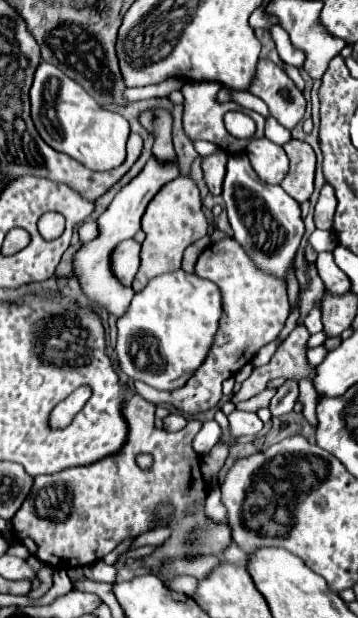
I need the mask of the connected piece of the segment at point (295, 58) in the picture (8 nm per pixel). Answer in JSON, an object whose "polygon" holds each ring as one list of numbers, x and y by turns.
{"polygon":[[276,24,276,26,270,30,270,34,272,34,272,38,276,40,276,50,278,50,280,58,282,58,286,64,290,64,290,66,302,68,302,66,304,66,304,54,302,54,302,50,298,50,298,48,292,46,288,32,286,32,280,24]]}

